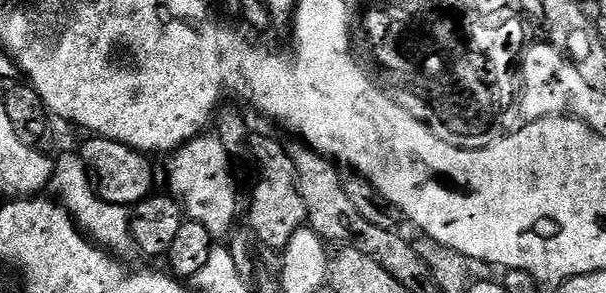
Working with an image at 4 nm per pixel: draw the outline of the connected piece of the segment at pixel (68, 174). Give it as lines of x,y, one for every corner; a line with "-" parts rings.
63,152
60,156
57,156
55,160
55,179
54,183
59,184
59,196
64,208
71,213
71,217
74,218
75,223
79,225
80,229
96,245
102,246
104,249
110,250
116,257
124,258
130,252
133,252
133,245
131,243
131,218
127,208
122,208
116,204
110,204
105,202
99,197
98,192
95,191
95,186
91,178
90,172
88,172
85,165
83,165
82,155
76,154
75,156
71,152

